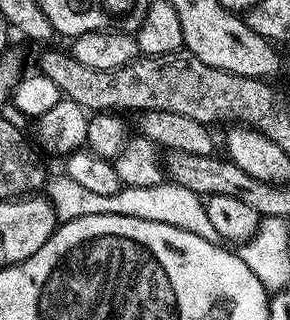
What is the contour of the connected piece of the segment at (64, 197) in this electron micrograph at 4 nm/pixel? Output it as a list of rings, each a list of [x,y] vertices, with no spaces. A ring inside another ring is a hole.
[[[60,173],[47,180],[46,198],[56,212],[57,220],[77,219],[87,215],[125,215],[138,217],[142,221],[158,221],[166,225],[180,227],[186,233],[198,233],[198,237],[210,240],[217,238],[214,225],[210,225],[210,217],[206,217],[205,200],[180,183],[165,181],[156,187],[125,187],[113,196],[92,193],[83,185],[72,180],[67,173]]]

